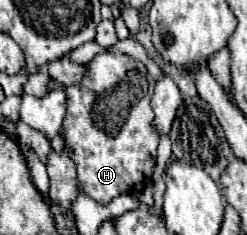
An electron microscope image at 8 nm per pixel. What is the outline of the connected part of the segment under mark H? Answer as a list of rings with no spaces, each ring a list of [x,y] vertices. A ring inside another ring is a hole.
[[[105,51],[87,63],[83,79],[77,85],[69,85],[65,89],[67,115],[63,119],[63,133],[77,167],[77,183],[85,195],[101,205],[109,205],[111,199],[131,193],[137,185],[147,185],[151,181],[159,145],[159,131],[153,127],[153,111],[149,107],[153,87],[155,79],[147,73],[141,61],[129,55]]]

